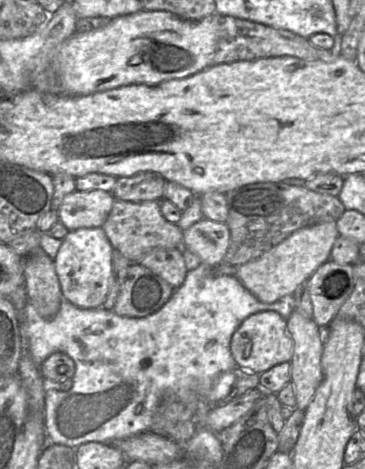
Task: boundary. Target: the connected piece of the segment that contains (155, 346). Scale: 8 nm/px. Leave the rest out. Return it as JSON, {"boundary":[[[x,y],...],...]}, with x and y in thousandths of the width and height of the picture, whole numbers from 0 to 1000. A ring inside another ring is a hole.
{"boundary":[[[551,561],[537,574],[512,578],[501,606],[479,616],[468,635],[436,661],[392,678],[334,676],[315,670],[307,661],[293,661],[279,652],[258,659],[216,657],[170,633],[164,657],[153,674],[140,682],[126,682],[104,670],[101,661],[85,646],[71,646],[58,665],[58,687],[63,689],[63,701],[74,719],[77,744],[96,780],[107,787],[118,770],[148,751],[184,755],[205,774],[205,795],[197,806],[197,825],[186,834],[164,834],[134,819],[123,829],[121,900],[132,942],[208,957],[216,949],[238,942],[312,947],[318,940],[337,934],[408,919],[419,887],[444,849],[455,840],[482,836],[493,829],[518,827],[534,832],[553,853],[567,857],[567,844],[584,832],[586,823],[592,823],[603,800],[649,783],[630,748],[630,727],[638,710],[658,691],[679,674],[715,663],[753,663],[786,682],[808,659],[803,650],[803,629],[797,635],[773,635],[748,646],[721,646],[685,625],[647,588],[592,588],[584,584],[584,569],[589,567],[573,567],[562,561]]]}

